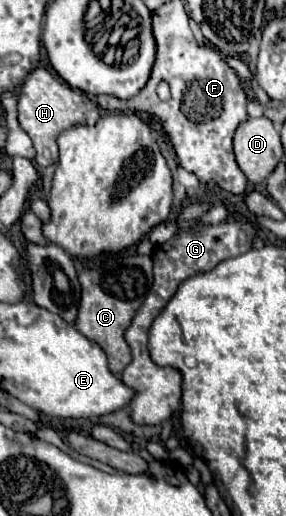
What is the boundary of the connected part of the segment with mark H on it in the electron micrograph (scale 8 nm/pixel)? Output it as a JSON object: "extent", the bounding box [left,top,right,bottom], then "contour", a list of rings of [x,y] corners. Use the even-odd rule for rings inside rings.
{"extent":[19,67,99,167],"contour":[[[37,67],[21,85],[19,91],[19,125],[31,137],[37,153],[37,165],[47,167],[57,163],[57,137],[61,131],[75,123],[97,123],[99,109],[80,89],[72,88],[63,81],[57,81],[45,67]]]}

